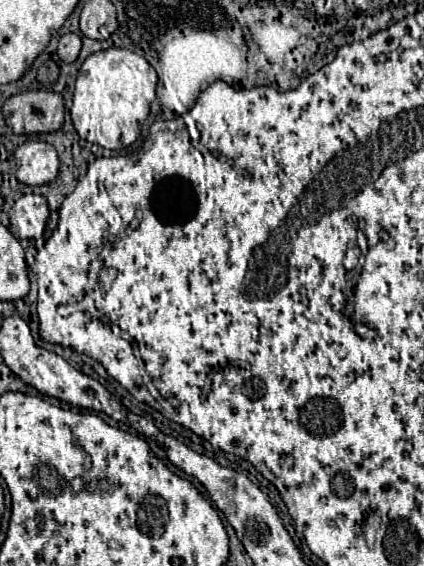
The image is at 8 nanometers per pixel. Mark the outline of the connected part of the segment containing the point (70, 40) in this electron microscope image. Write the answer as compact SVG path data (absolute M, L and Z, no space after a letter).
M66 33L58 43L58 57L64 63L74 63L78 59L80 47L82 47L82 39L74 33Z

